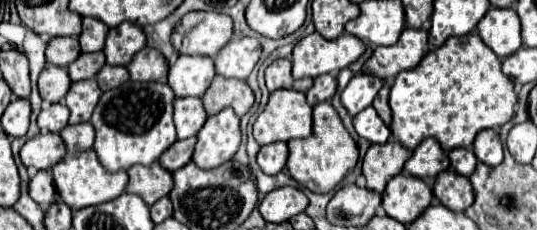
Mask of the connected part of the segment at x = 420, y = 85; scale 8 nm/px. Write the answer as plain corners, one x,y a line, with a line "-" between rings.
467,33
465,37
451,37
441,47
429,51
423,61
411,69
403,71
393,79
389,105
393,111
391,133
407,149
415,149
423,139
435,137
445,151
455,147
471,147
479,131
501,127
515,113
517,95
513,93
513,83
501,73
501,59
481,41
477,33

